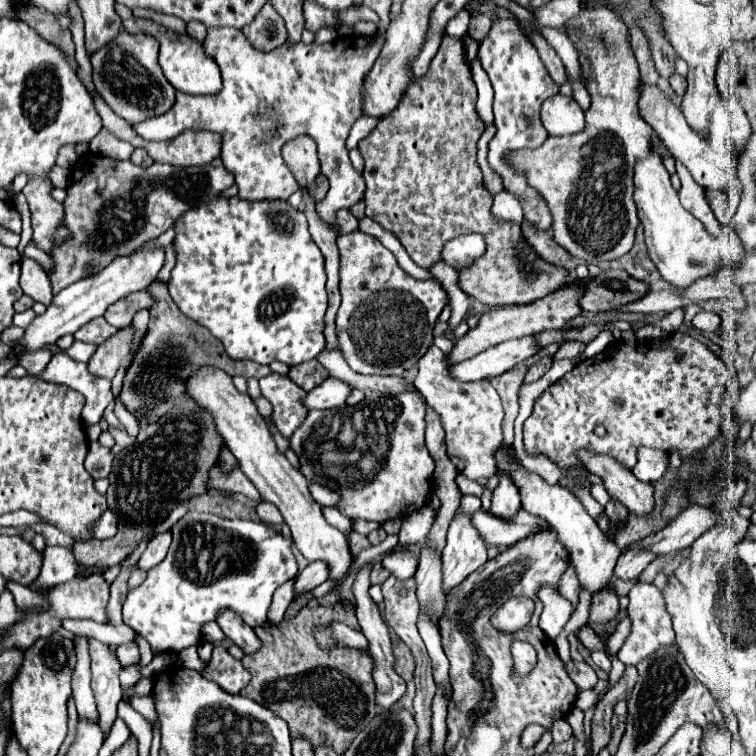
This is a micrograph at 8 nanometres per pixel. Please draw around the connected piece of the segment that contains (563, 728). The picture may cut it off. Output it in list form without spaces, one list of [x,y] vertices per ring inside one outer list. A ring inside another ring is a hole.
[[[562,717],[562,719],[558,719],[558,721],[552,725],[550,733],[552,733],[552,737],[554,737],[554,743],[562,743],[572,737],[572,727],[570,727],[568,721]]]

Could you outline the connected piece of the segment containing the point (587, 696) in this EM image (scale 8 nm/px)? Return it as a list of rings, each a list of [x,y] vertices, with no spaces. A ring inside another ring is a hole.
[[[593,690],[580,691],[574,705],[583,711],[594,707],[598,703],[598,693]]]

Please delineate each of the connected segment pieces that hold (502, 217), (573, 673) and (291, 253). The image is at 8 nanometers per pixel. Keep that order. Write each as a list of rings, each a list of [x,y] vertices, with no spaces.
[[[502,191],[500,195],[494,197],[492,213],[502,223],[518,223],[518,225],[522,223],[522,207],[520,207],[518,199],[506,191]]]
[[[572,659],[568,663],[564,663],[564,665],[566,665],[566,671],[568,671],[570,679],[576,683],[578,689],[592,689],[596,685],[598,679],[596,679],[596,673],[594,673],[594,669],[590,665],[576,663]]]
[[[214,197],[208,203],[202,203],[200,207],[194,207],[192,211],[186,211],[176,219],[174,225],[174,251],[176,251],[176,265],[172,269],[170,281],[168,281],[168,291],[172,301],[178,305],[188,319],[200,323],[206,327],[216,339],[222,341],[224,349],[232,359],[250,359],[260,365],[270,365],[272,361],[282,361],[286,365],[298,365],[304,361],[314,359],[326,345],[324,341],[324,315],[326,315],[326,305],[328,305],[328,295],[326,295],[326,273],[324,273],[324,257],[320,255],[320,249],[316,243],[312,243],[312,237],[308,233],[308,223],[302,211],[292,209],[286,201],[246,201],[240,197]]]

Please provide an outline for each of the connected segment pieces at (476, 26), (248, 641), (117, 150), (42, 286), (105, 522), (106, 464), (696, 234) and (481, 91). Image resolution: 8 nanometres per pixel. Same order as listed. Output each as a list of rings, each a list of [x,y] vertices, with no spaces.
[[[479,14],[476,17],[471,18],[468,34],[478,42],[481,42],[490,31],[491,26],[492,21],[490,16],[486,14]]]
[[[230,609],[220,611],[220,615],[216,615],[216,623],[220,625],[220,629],[228,639],[232,639],[238,647],[242,647],[244,653],[254,653],[260,647],[260,641],[254,635],[252,627],[248,627],[234,611]]]
[[[102,129],[92,141],[90,141],[90,149],[94,155],[106,155],[112,159],[130,159],[134,147],[118,137],[114,137],[110,131]]]
[[[24,259],[22,261],[22,277],[20,277],[20,285],[22,291],[32,297],[34,301],[42,303],[48,307],[48,303],[52,303],[52,287],[50,287],[50,279],[44,273],[42,265],[36,263],[34,259]]]
[[[106,511],[96,523],[94,523],[94,537],[96,539],[108,539],[116,535],[116,517],[112,511]]]
[[[92,441],[88,457],[86,457],[86,471],[94,479],[104,479],[110,473],[110,465],[112,465],[112,453],[110,453],[110,449],[100,447],[98,441]]]
[[[650,155],[638,161],[634,167],[634,183],[634,201],[638,205],[638,217],[644,225],[648,255],[662,279],[670,283],[670,287],[690,287],[696,279],[716,273],[716,269],[720,269],[720,243],[708,235],[702,221],[680,205],[678,193],[670,183],[670,175],[664,169],[662,159]]]
[[[478,58],[471,64],[472,77],[476,83],[478,91],[478,100],[476,102],[476,110],[486,126],[494,120],[493,115],[493,99],[494,90],[488,75],[483,70]]]

